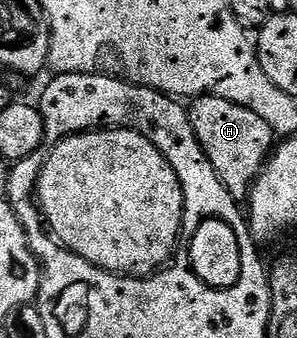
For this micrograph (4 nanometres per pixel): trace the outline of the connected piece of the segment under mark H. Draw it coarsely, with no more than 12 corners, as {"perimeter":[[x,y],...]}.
{"perimeter":[[195,97],[188,117],[206,158],[247,201],[274,133],[226,98]]}

